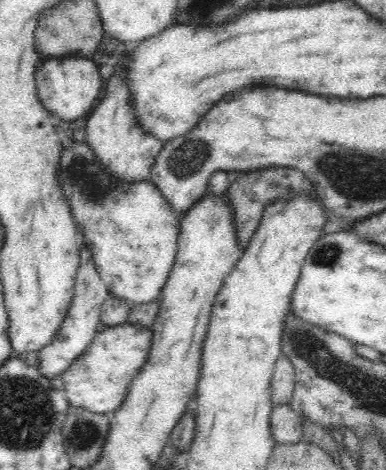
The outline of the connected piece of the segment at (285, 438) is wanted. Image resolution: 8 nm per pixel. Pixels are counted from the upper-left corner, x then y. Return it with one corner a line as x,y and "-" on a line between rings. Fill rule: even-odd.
289,403
277,404
272,409
270,429
274,444
295,444
302,440
301,416

